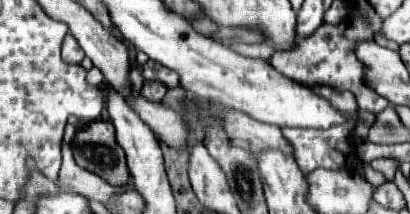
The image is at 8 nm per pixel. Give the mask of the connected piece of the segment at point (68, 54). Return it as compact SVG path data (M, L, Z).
M67 34L65 36L65 42L63 42L63 60L65 62L71 62L71 64L79 64L83 58L85 58L85 54L79 48L77 40L71 34Z

